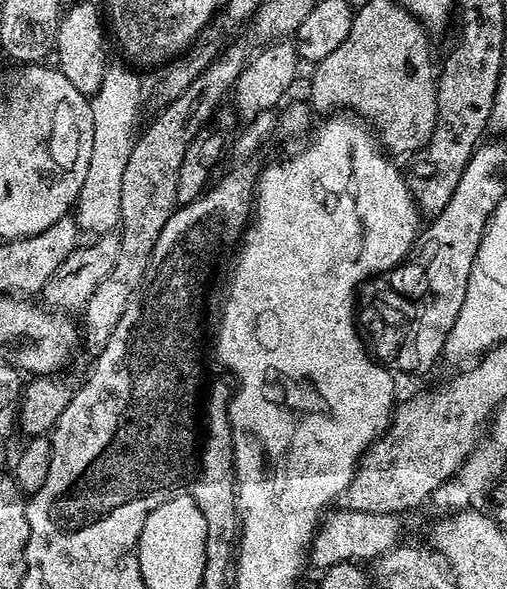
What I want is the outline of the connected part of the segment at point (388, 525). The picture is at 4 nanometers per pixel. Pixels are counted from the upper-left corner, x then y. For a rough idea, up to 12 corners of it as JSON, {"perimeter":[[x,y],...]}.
{"perimeter":[[331,512],[308,559],[320,571],[401,544],[417,512]]}

